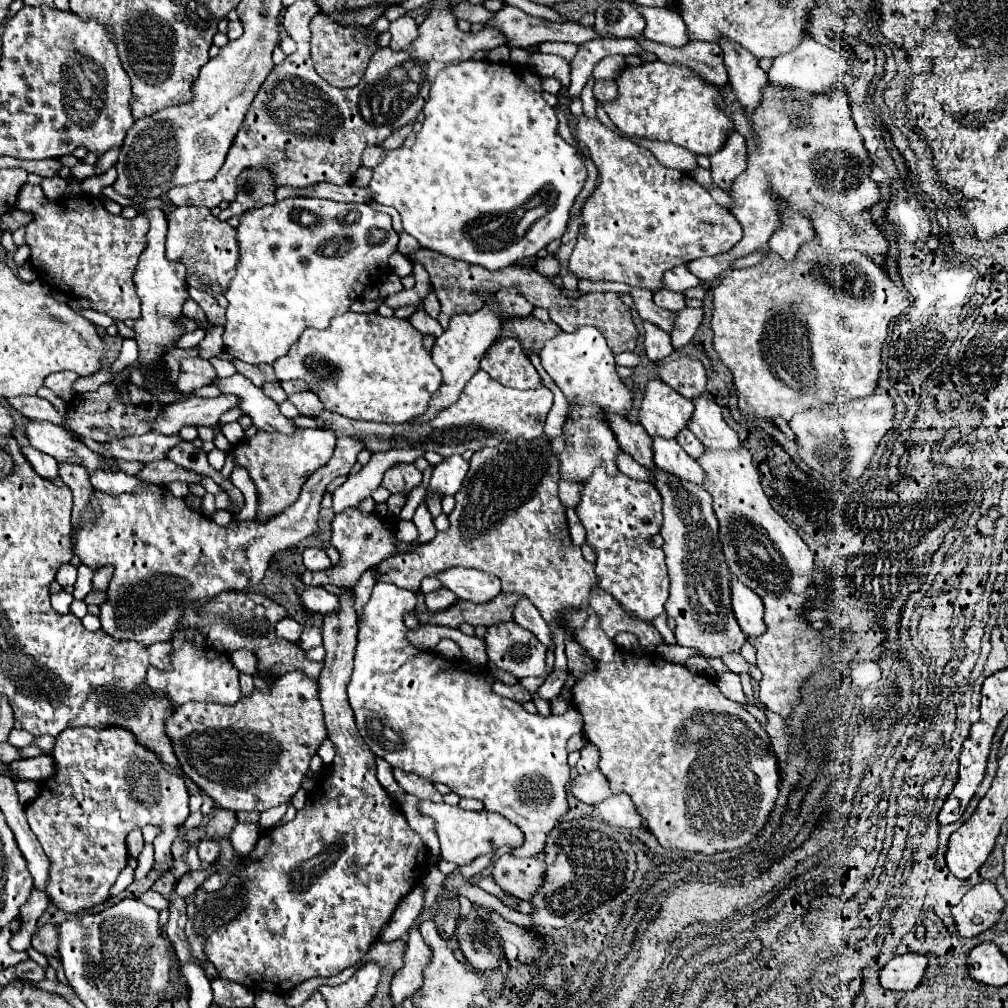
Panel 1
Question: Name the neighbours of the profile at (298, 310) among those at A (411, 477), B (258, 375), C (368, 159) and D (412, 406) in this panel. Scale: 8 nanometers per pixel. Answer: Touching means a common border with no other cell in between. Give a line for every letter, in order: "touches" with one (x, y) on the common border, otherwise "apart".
A: apart
B: touches (251, 363)
C: apart
D: touches (308, 327)

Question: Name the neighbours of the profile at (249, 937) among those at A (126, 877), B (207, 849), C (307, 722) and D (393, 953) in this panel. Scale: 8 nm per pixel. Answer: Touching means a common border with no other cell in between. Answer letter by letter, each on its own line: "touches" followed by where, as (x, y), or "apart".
A: apart
B: touches (216, 844)
C: touches (322, 707)
D: touches (367, 950)

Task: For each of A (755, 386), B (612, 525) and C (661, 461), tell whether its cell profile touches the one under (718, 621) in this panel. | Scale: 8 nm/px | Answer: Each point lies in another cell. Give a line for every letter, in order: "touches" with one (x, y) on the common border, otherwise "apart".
A: apart
B: touches (668, 578)
C: touches (677, 475)

